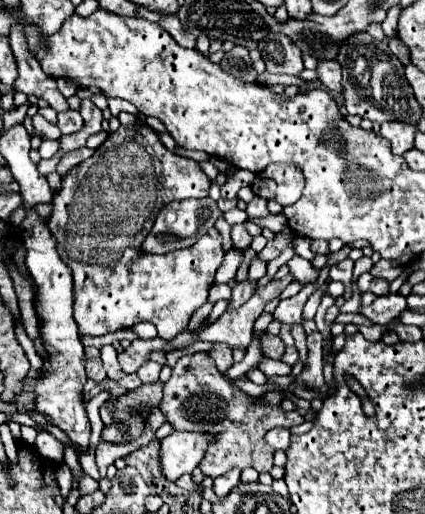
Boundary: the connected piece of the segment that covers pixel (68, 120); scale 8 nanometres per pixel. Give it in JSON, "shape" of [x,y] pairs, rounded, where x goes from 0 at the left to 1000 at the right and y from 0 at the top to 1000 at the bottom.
{"shape":[[[160,214],[160,218],[136,222],[136,249],[146,253],[146,261],[174,261],[174,257],[193,253],[193,245],[198,245],[198,233],[193,233],[188,218]]]}

